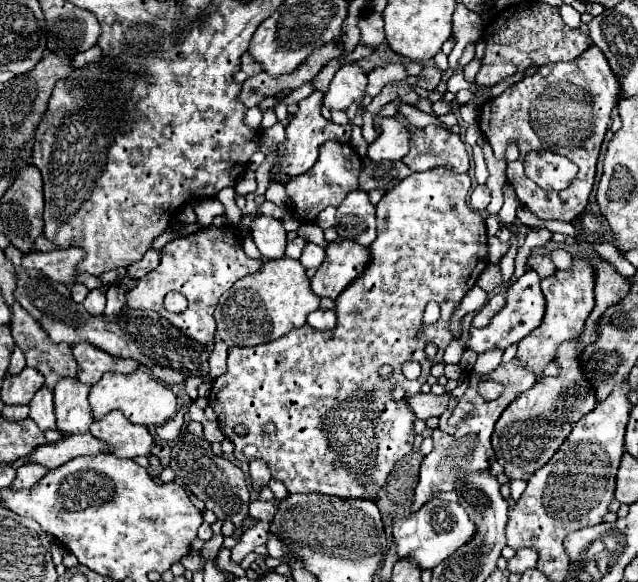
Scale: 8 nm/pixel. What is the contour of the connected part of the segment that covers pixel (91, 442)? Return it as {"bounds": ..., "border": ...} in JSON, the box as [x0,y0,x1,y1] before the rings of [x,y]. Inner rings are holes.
{"bounds":[31,434,109,470],"border":[[[73,434],[73,436],[65,436],[65,440],[61,442],[39,446],[35,454],[31,454],[31,462],[47,466],[49,470],[55,470],[73,458],[107,454],[107,452],[109,452],[109,446],[99,438],[91,434]]]}

